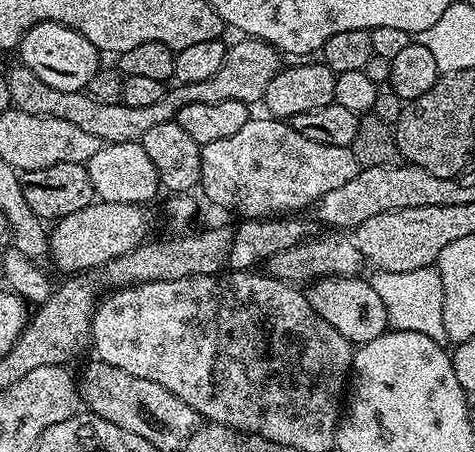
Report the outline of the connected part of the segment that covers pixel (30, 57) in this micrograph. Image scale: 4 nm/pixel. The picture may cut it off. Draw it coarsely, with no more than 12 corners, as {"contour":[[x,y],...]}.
{"contour":[[52,21],[19,44],[22,64],[57,91],[86,90],[101,54]]}

